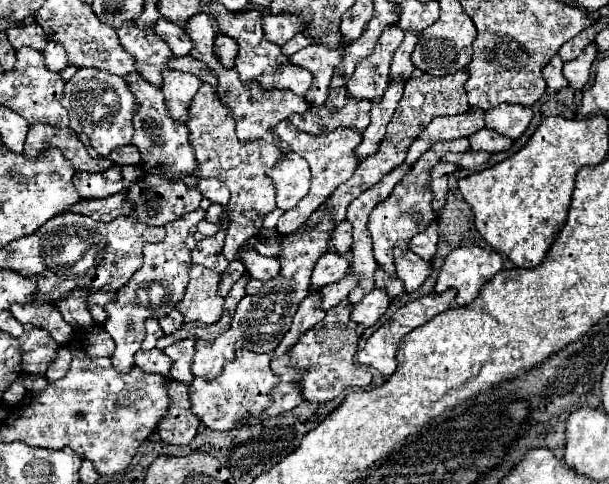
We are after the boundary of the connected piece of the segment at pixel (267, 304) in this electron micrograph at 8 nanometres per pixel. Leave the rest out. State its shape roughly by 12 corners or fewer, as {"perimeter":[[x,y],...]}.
{"perimeter":[[331,218],[283,236],[279,276],[243,298],[227,332],[197,340],[195,378],[215,378],[239,348],[279,346]]}

